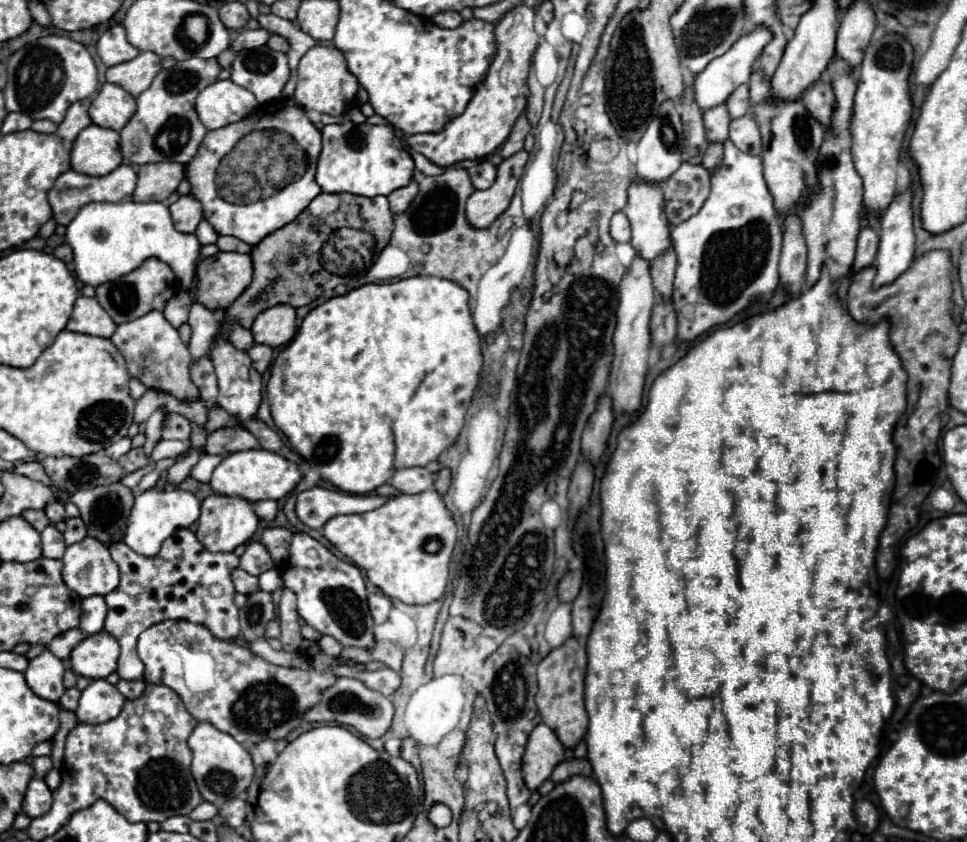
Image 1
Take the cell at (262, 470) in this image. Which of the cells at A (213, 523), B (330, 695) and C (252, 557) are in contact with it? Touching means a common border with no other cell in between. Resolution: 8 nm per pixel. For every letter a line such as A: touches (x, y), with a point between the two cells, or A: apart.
A: touches (232, 495)
B: apart
C: apart

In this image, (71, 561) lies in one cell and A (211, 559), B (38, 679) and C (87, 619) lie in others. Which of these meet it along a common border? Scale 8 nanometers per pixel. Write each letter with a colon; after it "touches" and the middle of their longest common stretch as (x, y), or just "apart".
A: touches (118, 570)
B: apart
C: touches (93, 594)

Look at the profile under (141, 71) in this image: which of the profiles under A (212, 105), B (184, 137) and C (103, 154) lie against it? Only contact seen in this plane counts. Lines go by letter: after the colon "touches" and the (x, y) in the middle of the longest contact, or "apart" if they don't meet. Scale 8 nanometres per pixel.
A: apart
B: touches (150, 84)
C: apart

